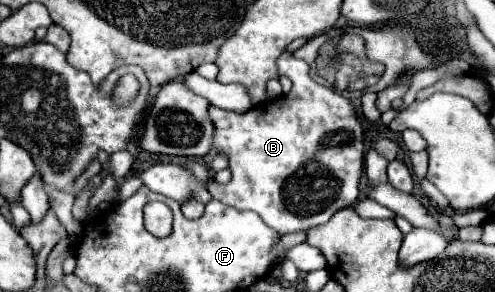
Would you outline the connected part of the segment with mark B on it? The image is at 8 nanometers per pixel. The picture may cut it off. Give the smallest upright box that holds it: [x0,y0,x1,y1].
[208,53,364,235]

